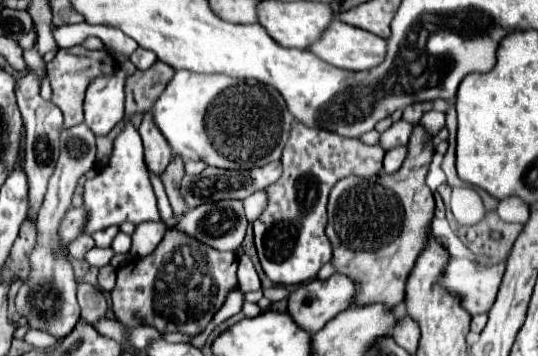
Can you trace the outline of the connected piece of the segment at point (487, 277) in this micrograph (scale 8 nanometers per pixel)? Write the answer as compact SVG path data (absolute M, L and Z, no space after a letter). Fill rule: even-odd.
M450 258L440 274L440 286L460 298L462 308L474 316L492 308L502 276L504 264L478 266L466 258Z

